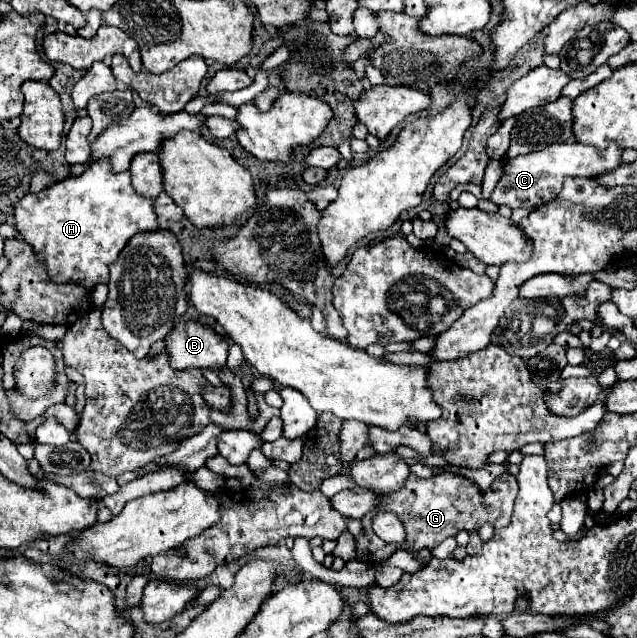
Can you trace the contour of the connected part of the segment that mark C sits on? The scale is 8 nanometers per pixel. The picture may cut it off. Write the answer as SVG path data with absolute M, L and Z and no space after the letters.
M555 143L547 145L543 151L517 155L513 159L503 161L503 173L497 183L497 187L491 193L491 201L495 205L507 205L511 209L515 207L539 207L547 201L553 201L561 187L563 177L593 177L607 171L613 171L621 161L621 151L615 143L609 145L605 153L597 153L591 145L581 143Z

